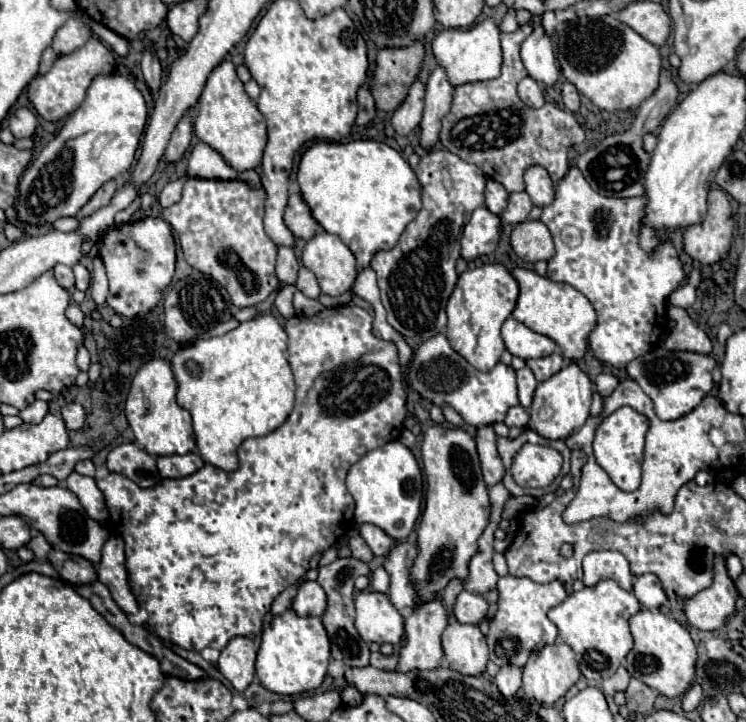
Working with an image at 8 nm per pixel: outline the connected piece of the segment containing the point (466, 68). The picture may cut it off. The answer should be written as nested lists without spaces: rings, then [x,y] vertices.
[[[487,18],[465,30],[443,30],[433,40],[433,54],[437,64],[445,70],[451,86],[461,86],[469,82],[493,80],[501,72],[501,46],[499,46],[499,28],[493,18]]]

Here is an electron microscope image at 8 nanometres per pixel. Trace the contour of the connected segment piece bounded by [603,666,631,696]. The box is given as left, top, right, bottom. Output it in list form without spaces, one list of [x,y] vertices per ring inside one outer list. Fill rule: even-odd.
[[[621,666],[611,678],[607,678],[605,682],[603,682],[603,692],[607,694],[607,696],[613,696],[615,692],[619,692],[619,690],[627,690],[627,684],[629,684],[629,672]]]

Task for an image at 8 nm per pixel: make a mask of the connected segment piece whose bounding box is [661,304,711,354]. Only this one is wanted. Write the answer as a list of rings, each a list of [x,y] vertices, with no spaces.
[[[671,304],[669,316],[675,320],[675,328],[661,344],[665,350],[687,350],[687,352],[699,352],[699,354],[711,352],[709,336],[689,318],[685,308]]]

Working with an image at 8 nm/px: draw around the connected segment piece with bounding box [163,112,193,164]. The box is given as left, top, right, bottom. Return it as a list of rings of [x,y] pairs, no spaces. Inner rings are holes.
[[[187,112],[179,120],[179,124],[177,124],[177,128],[175,128],[169,144],[167,144],[167,150],[165,150],[165,156],[163,156],[163,160],[167,164],[173,164],[173,162],[177,162],[177,160],[183,158],[185,150],[191,144],[191,130],[193,130],[193,126],[191,126],[191,114]]]

